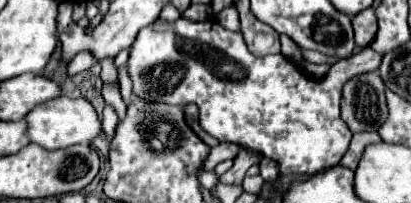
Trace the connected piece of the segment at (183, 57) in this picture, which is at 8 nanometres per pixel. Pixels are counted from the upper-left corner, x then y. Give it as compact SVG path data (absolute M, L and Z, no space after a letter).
M179 17L173 23L157 19L153 21L153 25L147 25L139 31L131 47L129 75L133 79L133 93L137 97L169 105L195 103L199 107L201 127L215 139L247 147L267 159L273 159L275 163L279 163L281 175L313 175L325 167L337 165L349 147L351 131L339 115L343 85L351 77L377 71L381 59L383 55L375 53L371 47L365 47L349 59L337 61L329 69L325 79L315 81L301 73L299 67L287 61L283 55L255 57L253 53L249 53L241 33L227 31L213 17L207 21L189 21L185 17Z

